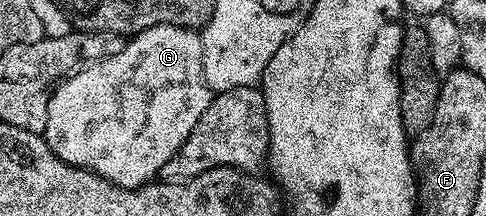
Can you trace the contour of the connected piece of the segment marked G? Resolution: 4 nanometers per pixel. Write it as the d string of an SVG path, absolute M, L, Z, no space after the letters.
M157 25L130 36L121 53L97 59L68 75L51 92L45 138L61 161L92 171L118 187L143 187L181 149L212 98L211 87L203 76L202 34L190 27Z

